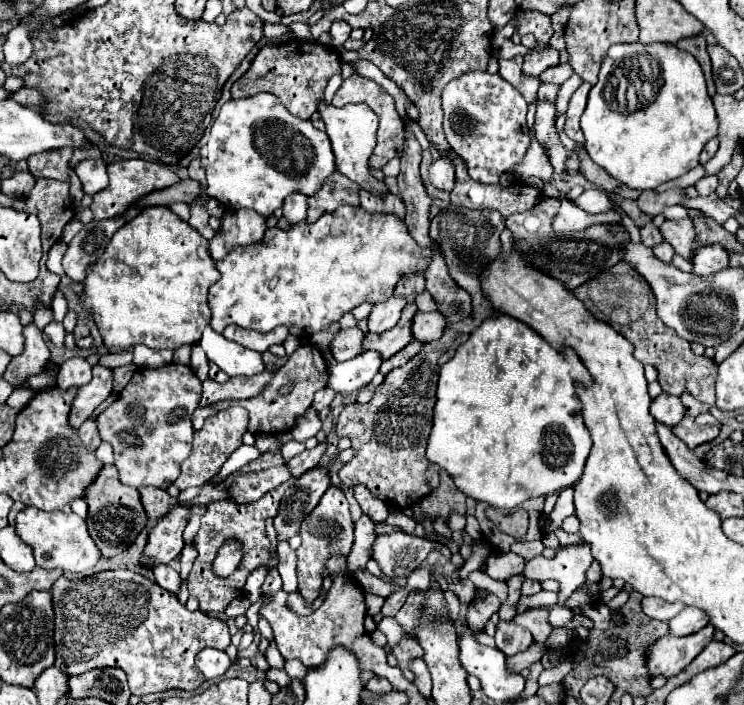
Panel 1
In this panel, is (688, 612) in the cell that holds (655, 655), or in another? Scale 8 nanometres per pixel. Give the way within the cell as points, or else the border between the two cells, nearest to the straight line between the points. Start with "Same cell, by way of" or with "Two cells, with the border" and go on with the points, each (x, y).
Two cells, with the border (669, 633), (679, 637), (689, 636), (690, 634), (695, 634), (696, 632), (699, 632), (700, 630), (702, 630), (702, 628), (705, 628), (709, 623)

